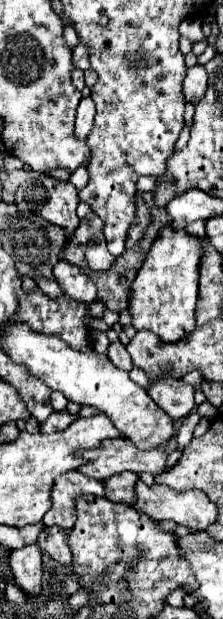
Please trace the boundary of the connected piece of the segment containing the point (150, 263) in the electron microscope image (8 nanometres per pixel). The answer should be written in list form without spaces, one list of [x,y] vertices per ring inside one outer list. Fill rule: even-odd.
[[[170,226],[158,234],[154,248],[150,248],[132,284],[130,314],[136,330],[150,330],[164,342],[178,342],[194,330],[202,256],[204,248],[198,236],[188,234],[186,230],[174,230]]]

